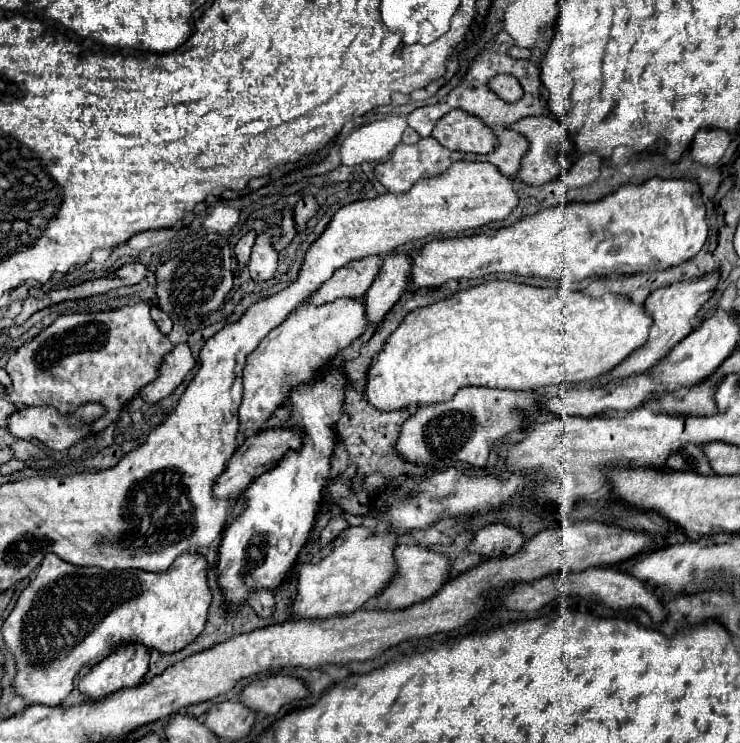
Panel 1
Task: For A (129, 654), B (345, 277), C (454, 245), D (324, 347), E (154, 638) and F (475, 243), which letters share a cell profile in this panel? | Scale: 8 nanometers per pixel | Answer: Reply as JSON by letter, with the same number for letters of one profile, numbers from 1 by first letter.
{"A":1,"B":2,"C":3,"D":4,"E":5,"F":3}

